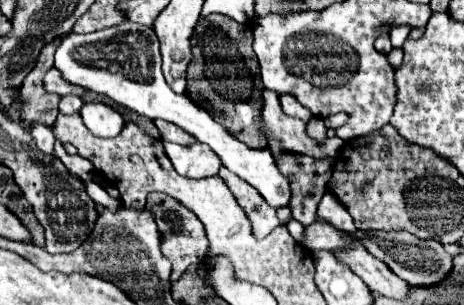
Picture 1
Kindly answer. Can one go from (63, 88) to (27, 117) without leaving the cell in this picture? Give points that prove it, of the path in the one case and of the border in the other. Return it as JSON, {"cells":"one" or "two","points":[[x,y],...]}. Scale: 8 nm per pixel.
{"cells":"two","points":[[54,67],[46,73],[44,87],[48,93],[55,93],[61,96]]}

